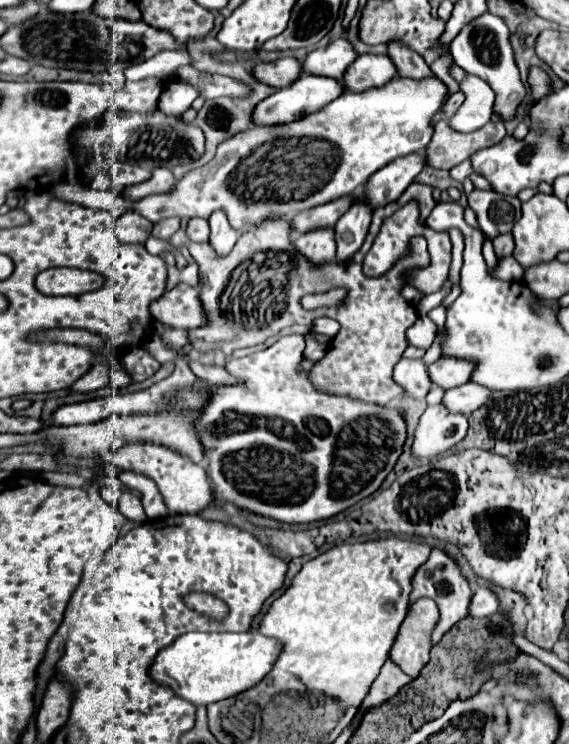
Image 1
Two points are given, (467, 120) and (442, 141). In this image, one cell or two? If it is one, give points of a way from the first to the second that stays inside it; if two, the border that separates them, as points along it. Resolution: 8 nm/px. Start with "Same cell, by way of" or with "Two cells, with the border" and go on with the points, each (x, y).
Two cells, with the border (449, 119), (451, 128), (462, 133), (479, 130), (479, 128), (483, 128), (485, 124), (491, 121)

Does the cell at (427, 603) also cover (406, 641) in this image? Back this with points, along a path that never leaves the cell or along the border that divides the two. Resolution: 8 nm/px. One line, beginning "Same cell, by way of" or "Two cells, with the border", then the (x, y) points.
Same cell, by way of (422, 623)

